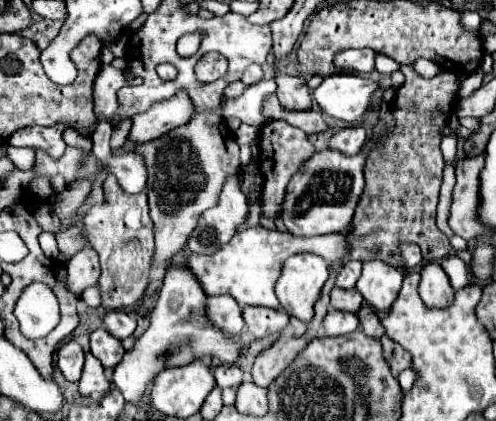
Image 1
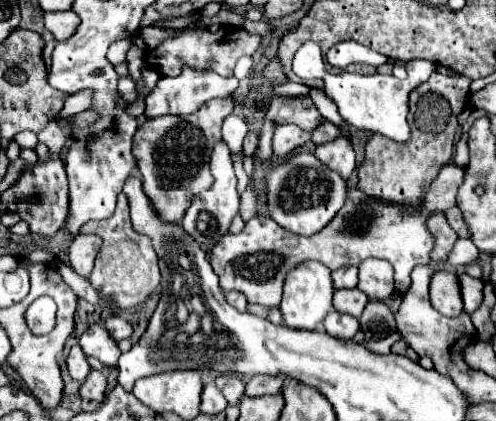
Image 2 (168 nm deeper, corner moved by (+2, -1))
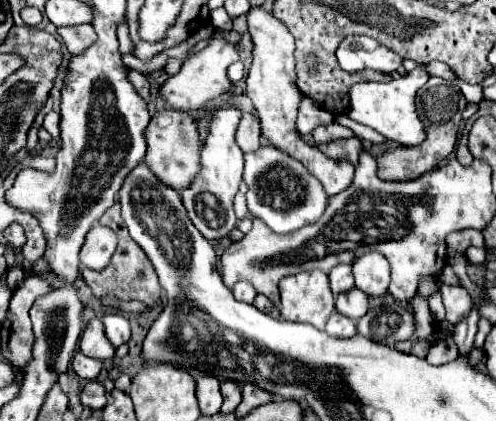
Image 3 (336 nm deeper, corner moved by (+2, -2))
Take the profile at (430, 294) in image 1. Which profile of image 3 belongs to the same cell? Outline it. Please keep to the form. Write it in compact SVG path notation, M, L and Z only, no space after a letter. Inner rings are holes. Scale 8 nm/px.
M440 284L440 296L446 308L446 320L450 324L456 324L458 320L468 314L468 306L472 306L472 298L464 286L452 286L452 284Z

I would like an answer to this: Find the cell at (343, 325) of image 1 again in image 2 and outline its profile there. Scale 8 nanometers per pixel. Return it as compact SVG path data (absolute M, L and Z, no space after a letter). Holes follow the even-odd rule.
M330 311L324 319L324 329L332 335L332 337L338 337L338 339L352 339L360 325L358 325L358 319L350 317L350 315L342 315L338 311Z

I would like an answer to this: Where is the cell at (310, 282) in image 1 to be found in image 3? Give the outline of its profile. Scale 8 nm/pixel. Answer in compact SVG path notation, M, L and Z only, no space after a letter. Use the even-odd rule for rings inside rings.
M322 270L298 272L280 280L280 314L290 322L306 322L324 330L334 310L328 276Z

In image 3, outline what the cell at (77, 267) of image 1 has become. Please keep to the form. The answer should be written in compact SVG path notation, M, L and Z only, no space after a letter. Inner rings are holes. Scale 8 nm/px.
M96 224L86 234L84 246L80 250L80 262L86 268L102 270L110 262L114 250L116 250L116 234L112 230L108 230L106 226Z

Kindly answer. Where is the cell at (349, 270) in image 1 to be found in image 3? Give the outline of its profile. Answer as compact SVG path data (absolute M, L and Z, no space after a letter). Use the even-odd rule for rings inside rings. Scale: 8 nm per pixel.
M338 264L336 268L330 270L328 278L330 278L330 288L332 288L334 294L348 292L348 290L354 288L354 282L352 282L352 266L350 264Z

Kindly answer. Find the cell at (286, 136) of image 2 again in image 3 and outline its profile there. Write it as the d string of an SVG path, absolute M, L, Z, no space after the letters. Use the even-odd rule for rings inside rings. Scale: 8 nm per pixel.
M304 98L298 110L298 118L296 118L296 130L298 134L310 134L314 126L318 124L326 125L333 122L334 115L324 108L314 104L310 98Z

